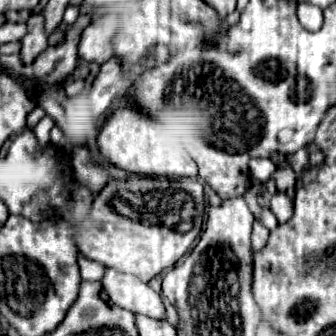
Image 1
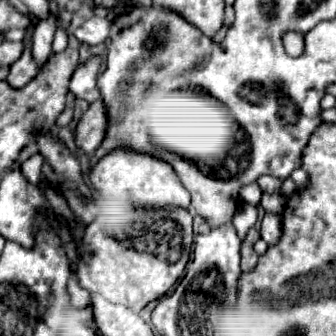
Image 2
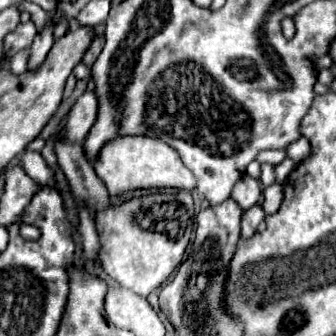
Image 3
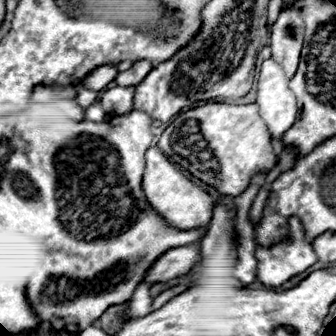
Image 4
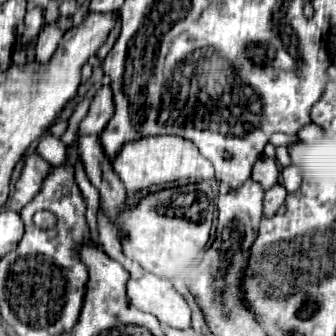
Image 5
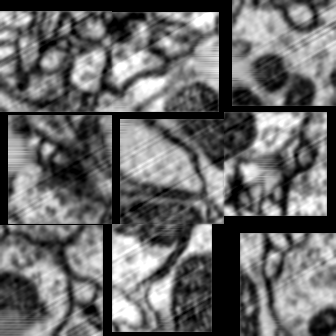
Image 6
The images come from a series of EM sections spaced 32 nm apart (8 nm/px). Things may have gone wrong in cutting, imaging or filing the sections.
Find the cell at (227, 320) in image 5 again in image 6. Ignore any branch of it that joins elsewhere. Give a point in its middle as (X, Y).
(199, 301)

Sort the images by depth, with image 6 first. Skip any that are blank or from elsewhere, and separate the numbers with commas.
6, 1, 2, 4, 3, 5

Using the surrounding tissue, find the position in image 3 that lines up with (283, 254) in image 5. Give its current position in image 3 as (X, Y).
(261, 270)

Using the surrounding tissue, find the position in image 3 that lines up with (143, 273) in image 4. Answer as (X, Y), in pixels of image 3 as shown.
(102, 88)

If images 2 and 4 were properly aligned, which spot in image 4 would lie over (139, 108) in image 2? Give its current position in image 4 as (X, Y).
(116, 251)

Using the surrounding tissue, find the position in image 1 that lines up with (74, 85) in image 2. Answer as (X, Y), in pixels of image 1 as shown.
(84, 52)

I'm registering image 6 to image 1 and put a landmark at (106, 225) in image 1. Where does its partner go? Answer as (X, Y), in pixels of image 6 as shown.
(96, 239)

